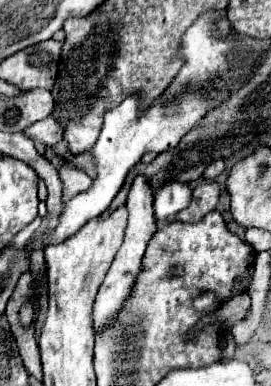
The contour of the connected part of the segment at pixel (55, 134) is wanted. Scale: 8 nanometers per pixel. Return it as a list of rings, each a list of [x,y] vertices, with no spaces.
[[[48,116],[42,122],[30,126],[30,130],[24,130],[24,134],[32,140],[40,140],[46,146],[56,146],[64,138],[64,128],[56,122],[54,116]]]

